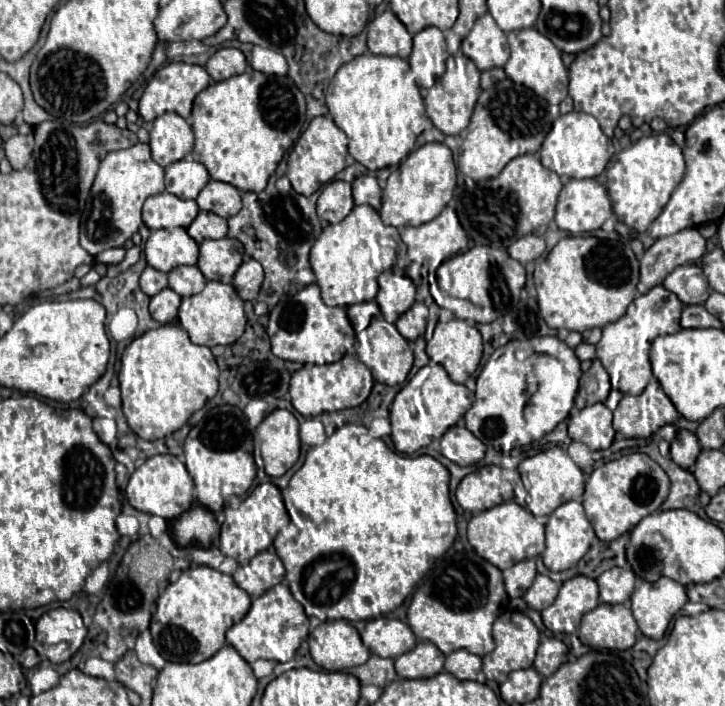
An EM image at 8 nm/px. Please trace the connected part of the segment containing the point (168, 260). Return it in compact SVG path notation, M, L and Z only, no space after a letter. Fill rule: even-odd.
M162 228L150 234L144 246L144 256L152 268L170 272L182 264L196 264L198 244L190 240L184 228Z

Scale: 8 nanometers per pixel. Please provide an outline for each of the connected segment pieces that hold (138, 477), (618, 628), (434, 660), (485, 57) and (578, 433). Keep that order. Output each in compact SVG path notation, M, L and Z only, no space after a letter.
M160 454L148 458L140 468L134 470L130 476L130 482L126 486L126 498L128 504L140 512L162 516L166 520L180 516L182 512L190 510L192 500L194 500L194 482L186 470L186 466L170 454Z
M598 604L582 616L578 638L596 650L626 650L636 642L636 620L624 604Z
M418 642L410 652L394 658L394 666L402 678L430 678L442 672L444 658L434 644Z
M484 14L476 20L470 34L462 40L462 54L468 56L478 70L490 70L504 66L510 58L506 32L498 28L490 14Z
M594 404L578 410L568 420L568 436L574 442L586 444L590 450L610 448L614 440L612 412L604 404Z

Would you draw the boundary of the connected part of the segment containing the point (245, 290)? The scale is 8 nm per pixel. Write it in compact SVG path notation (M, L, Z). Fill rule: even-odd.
M246 258L236 270L232 286L236 288L242 300L256 300L262 288L262 280L264 280L262 264L258 264L258 260L254 258Z

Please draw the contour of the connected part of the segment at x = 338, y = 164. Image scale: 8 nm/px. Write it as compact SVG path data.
M318 116L310 122L310 126L294 144L288 156L286 176L298 194L312 196L320 186L330 182L338 172L346 168L346 162L344 162L346 154L348 154L348 136L334 124L330 116Z

